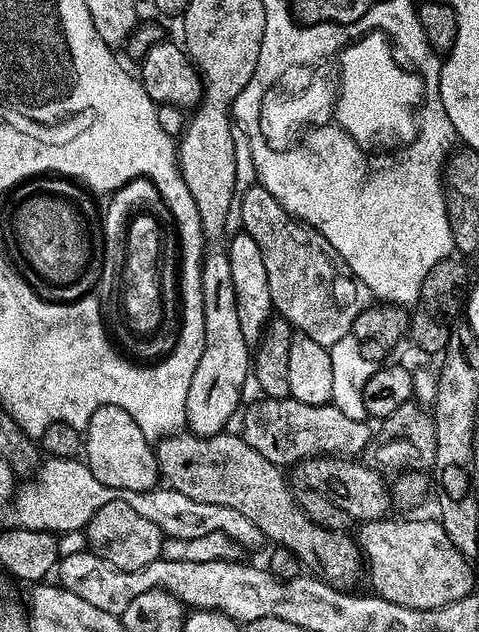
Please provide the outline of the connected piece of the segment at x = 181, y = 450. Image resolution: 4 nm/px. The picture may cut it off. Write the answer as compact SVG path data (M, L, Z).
M183 429L178 433L163 436L158 440L154 448L155 460L159 466L159 474L162 482L170 490L181 493L198 503L212 503L218 507L237 509L253 525L257 525L260 536L272 539L275 543L284 543L293 554L307 563L316 563L319 566L318 574L326 579L333 587L340 589L351 589L359 579L359 574L364 574L365 563L361 558L361 548L350 534L342 531L330 531L319 524L315 524L299 507L299 500L296 492L291 492L287 479L282 470L270 463L257 449L253 449L246 443L242 434L227 435L193 435L190 430Z

